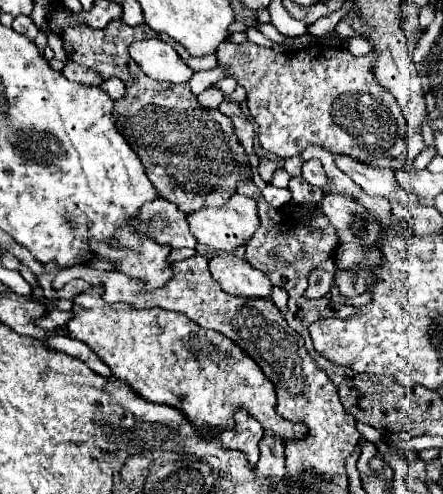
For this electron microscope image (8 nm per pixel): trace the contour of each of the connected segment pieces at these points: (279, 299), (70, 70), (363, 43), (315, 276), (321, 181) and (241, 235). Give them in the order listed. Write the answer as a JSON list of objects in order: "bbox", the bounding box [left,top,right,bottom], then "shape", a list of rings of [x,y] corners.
[{"bbox":[271,287,289,315],"shape":[[[273,287],[271,299],[273,299],[273,303],[279,307],[279,311],[285,315],[285,313],[287,313],[287,299],[289,299],[287,291],[285,291],[283,287]]]},{"bbox":[63,61,101,85],"shape":[[[67,61],[65,63],[65,69],[63,69],[63,75],[69,79],[69,81],[75,81],[75,83],[81,83],[81,85],[101,85],[101,75],[97,71],[91,71],[75,61]]]},{"bbox":[342,37,371,56],"shape":[[[349,37],[343,42],[342,47],[355,56],[365,55],[371,51],[370,43],[362,37]]]},{"bbox":[303,269,331,299],"shape":[[[315,269],[309,277],[309,287],[305,291],[303,297],[307,299],[319,299],[323,297],[331,287],[331,275],[327,271],[321,271],[321,269]]]},{"bbox":[303,159,327,193],"shape":[[[309,159],[305,161],[303,165],[303,179],[311,185],[317,185],[321,187],[325,193],[327,193],[327,175],[323,171],[323,165],[319,159]]]},{"bbox":[187,193,259,253],"shape":[[[235,193],[235,195],[231,195],[231,199],[223,207],[203,207],[203,209],[187,215],[187,221],[189,221],[193,237],[201,245],[205,245],[209,251],[231,253],[237,245],[243,245],[251,237],[251,233],[255,231],[255,227],[259,223],[257,203],[255,203],[255,199],[249,199],[249,197]]]}]

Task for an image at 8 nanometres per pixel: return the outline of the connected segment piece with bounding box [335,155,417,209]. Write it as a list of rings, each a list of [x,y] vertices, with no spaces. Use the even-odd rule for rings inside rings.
[[[335,155],[335,165],[345,175],[349,175],[357,185],[361,185],[363,191],[371,197],[385,195],[391,201],[395,199],[395,201],[403,203],[407,209],[413,209],[417,203],[417,199],[413,195],[403,191],[403,187],[397,183],[395,173],[391,169],[369,167],[351,155]]]

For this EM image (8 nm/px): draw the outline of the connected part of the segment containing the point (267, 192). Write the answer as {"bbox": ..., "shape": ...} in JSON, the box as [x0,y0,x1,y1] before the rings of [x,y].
{"bbox":[263,185,291,209],"shape":[[[267,185],[265,189],[263,189],[263,197],[265,197],[265,201],[271,205],[271,207],[275,207],[275,209],[281,209],[283,205],[287,205],[289,201],[291,201],[291,191],[285,187],[285,189],[279,189],[279,187],[275,187],[275,185]]]}

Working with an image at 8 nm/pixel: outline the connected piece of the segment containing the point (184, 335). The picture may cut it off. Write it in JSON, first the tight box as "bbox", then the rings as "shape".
{"bbox":[67,285,305,439],"shape":[[[91,285],[87,291],[73,299],[73,319],[67,323],[69,335],[87,343],[121,381],[127,381],[141,397],[153,403],[165,403],[179,407],[203,433],[215,435],[233,425],[233,411],[245,407],[265,429],[275,431],[279,439],[299,439],[305,435],[305,427],[289,423],[275,411],[275,387],[265,379],[259,365],[243,353],[231,339],[215,331],[205,331],[195,321],[187,319],[183,313],[165,311],[159,307],[151,309],[123,309],[115,311],[107,301],[103,301],[103,285]]]}

